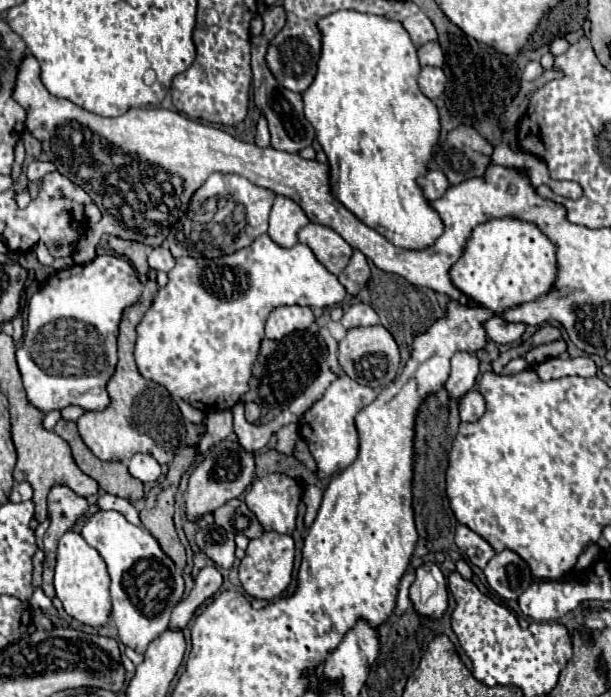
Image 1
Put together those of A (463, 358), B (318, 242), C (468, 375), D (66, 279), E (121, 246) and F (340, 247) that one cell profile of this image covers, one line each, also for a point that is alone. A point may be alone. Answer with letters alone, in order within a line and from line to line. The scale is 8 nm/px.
A C
B F
D
E

